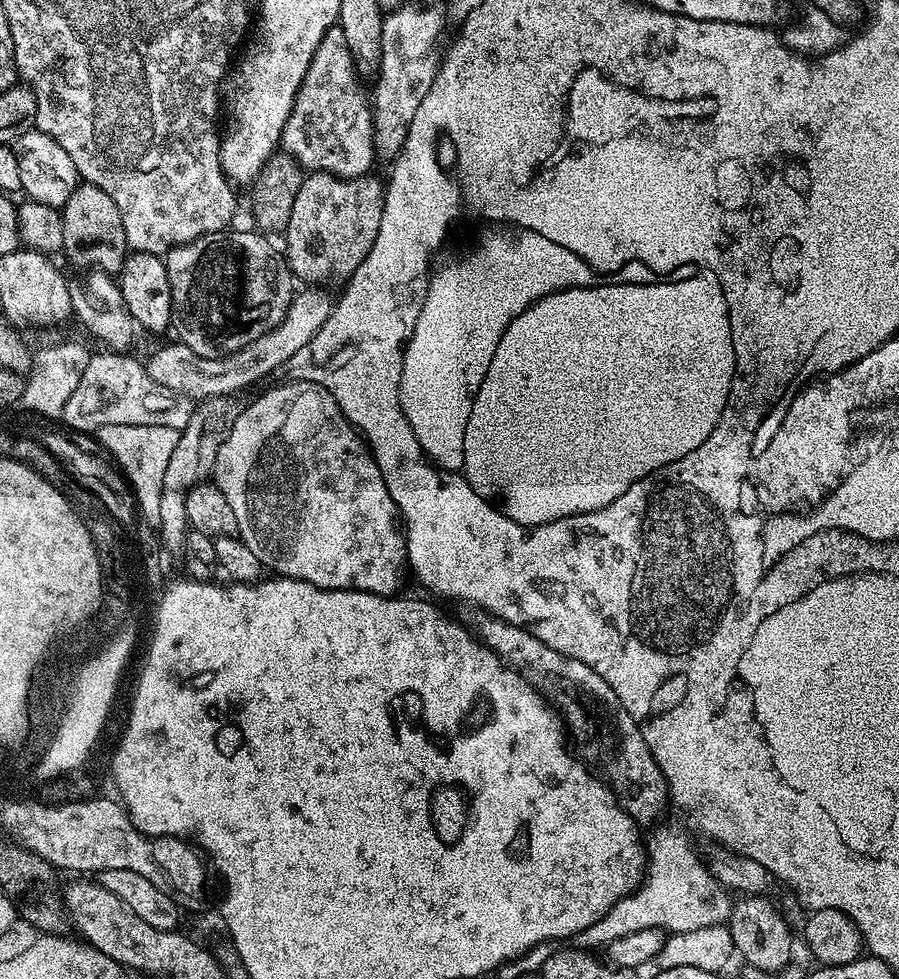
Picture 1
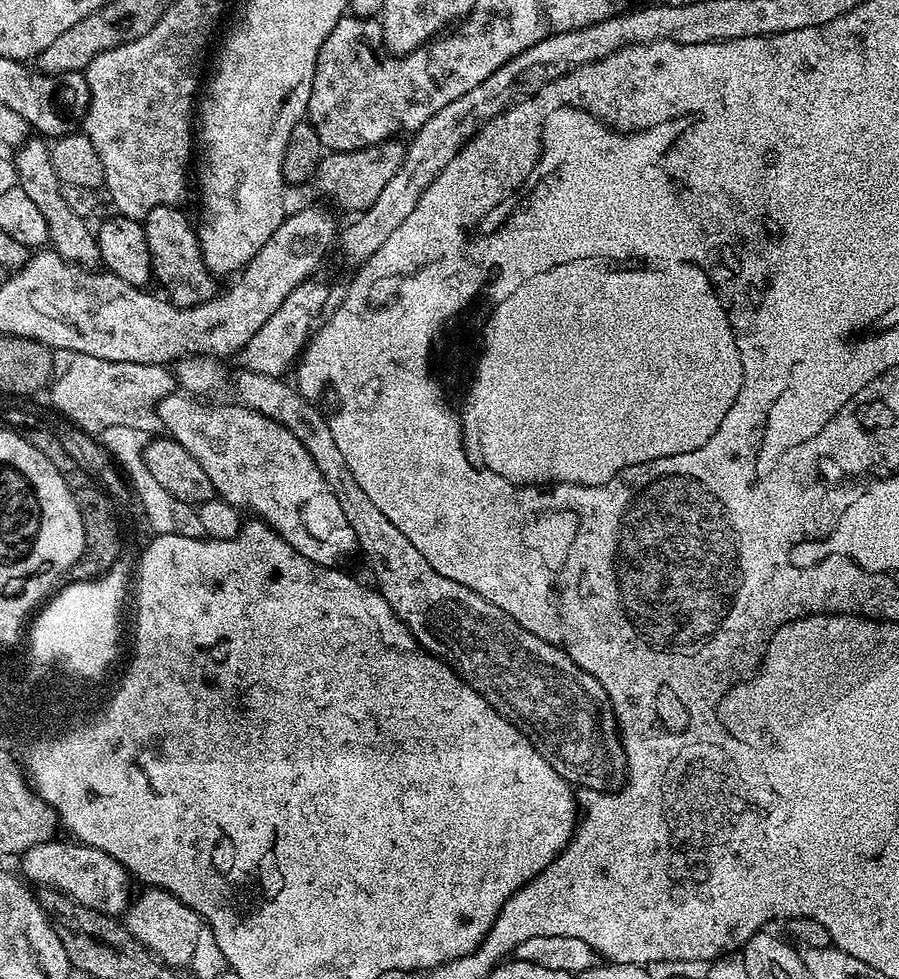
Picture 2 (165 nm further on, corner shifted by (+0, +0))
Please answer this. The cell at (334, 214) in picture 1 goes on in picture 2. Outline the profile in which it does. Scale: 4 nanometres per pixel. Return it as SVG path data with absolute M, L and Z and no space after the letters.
M389 138L383 144L375 144L362 150L328 152L324 155L322 162L318 166L314 177L314 184L317 184L342 211L352 212L351 214L364 212L370 206L374 206L374 200L378 198L378 194L382 194L382 190L386 187L386 182L390 182L390 178L394 178L394 174L398 174L398 166L402 166L405 145L403 143L399 144L398 141L399 139Z

